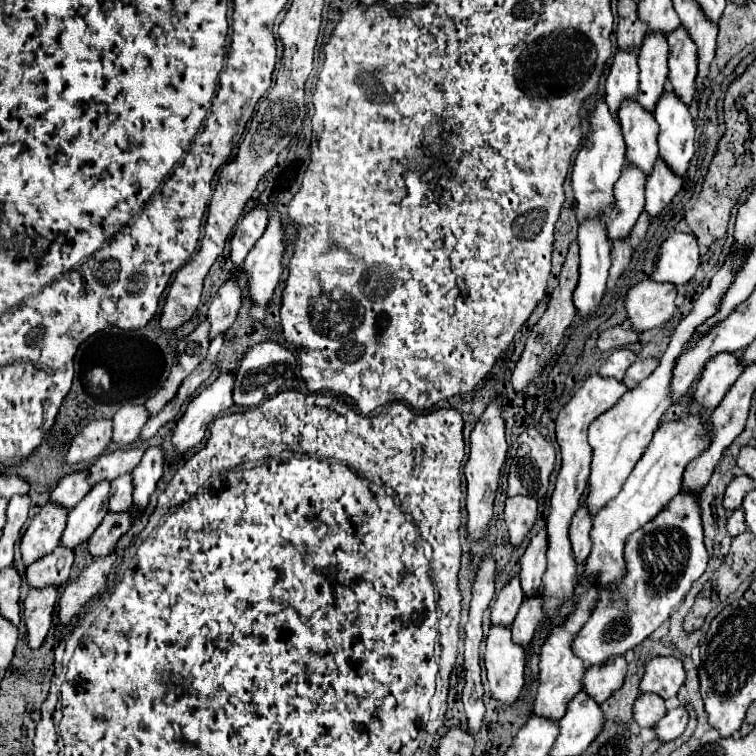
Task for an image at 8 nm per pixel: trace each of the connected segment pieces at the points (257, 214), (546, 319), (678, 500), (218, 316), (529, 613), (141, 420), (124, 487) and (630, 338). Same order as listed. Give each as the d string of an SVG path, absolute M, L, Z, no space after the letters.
M257 206L251 212L247 212L243 220L235 226L235 234L231 238L231 260L235 266L243 264L245 256L251 252L257 240L265 234L267 224L269 224L267 210L263 206Z
M573 242L569 246L567 260L565 260L563 270L561 270L559 286L553 290L553 294L549 298L549 308L543 314L543 318L535 324L535 328L531 330L531 334L529 334L529 338L525 342L525 350L523 350L521 358L517 360L517 364L515 364L515 370L513 370L513 376L511 376L511 384L513 384L515 392L523 392L531 384L531 380L535 376L539 376L543 372L543 368L549 366L551 360L557 356L557 346L561 344L561 340L563 340L569 324L575 318L575 306L573 306L571 296L573 296L573 290L577 286L577 276L579 276L577 274L577 268L579 268L579 246L577 246L577 242Z
M681 490L651 524L633 532L631 540L627 540L627 584L623 584L623 596L619 600L603 600L595 608L595 616L587 620L573 642L575 654L591 666L641 644L669 618L671 608L685 598L693 582L705 572L707 560L699 492Z
M231 278L219 288L219 292L215 294L209 306L209 312L207 312L207 320L211 324L209 340L213 340L219 334L225 334L231 328L239 306L241 306L241 290L237 286L237 280Z
M541 596L525 600L511 626L515 644L525 648L531 642L531 636L535 636L535 628L539 626L539 616L541 616Z
M125 404L113 416L113 442L117 446L129 446L141 432L143 424L149 420L143 406Z
M119 476L119 480L113 480L109 492L109 514L127 512L131 508L131 494L133 494L131 476Z
M615 326L615 328L607 328L605 332L599 334L599 340L597 340L597 348L601 352L613 352L617 348L625 348L625 346L631 346L635 344L639 338L637 338L637 332L635 330L623 330L621 326Z

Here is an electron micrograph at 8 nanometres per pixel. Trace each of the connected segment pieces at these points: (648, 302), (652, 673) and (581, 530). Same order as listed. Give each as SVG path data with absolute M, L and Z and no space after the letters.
M651 278L639 282L627 292L625 308L637 332L663 326L677 312L675 284L659 284Z
M657 656L645 666L645 676L641 680L641 692L655 692L661 698L677 696L679 688L685 684L685 666L679 658Z
M583 504L579 512L575 512L575 518L571 522L573 524L569 528L569 540L573 544L577 566L583 566L583 560L587 560L587 552L591 552L591 538L589 538L591 520L587 520L587 512L583 512Z

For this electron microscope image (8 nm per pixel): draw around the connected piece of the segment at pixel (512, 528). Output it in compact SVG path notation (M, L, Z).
M513 496L505 502L505 522L509 528L509 538L515 548L531 534L537 522L537 502L527 496Z

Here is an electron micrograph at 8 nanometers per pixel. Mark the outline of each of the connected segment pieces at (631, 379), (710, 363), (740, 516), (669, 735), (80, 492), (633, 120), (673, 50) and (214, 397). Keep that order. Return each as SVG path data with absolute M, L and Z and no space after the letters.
M639 358L629 370L627 370L627 376L623 380L623 384L631 390L631 388L637 388L637 384L641 380L645 380L647 376L651 376L651 372L657 368L659 360L657 358Z
M721 352L719 356L707 360L695 392L695 404L691 406L689 412L715 408L743 370L745 370L743 364L739 364L739 358L731 352Z
M741 508L739 510L735 510L731 516L729 516L729 520L727 520L727 532L731 534L731 536L739 536L739 534L743 534L747 530L747 526L745 526L745 514L741 512Z
M677 706L677 708L667 710L667 716L663 720L659 720L659 724L653 730L657 732L657 736L663 742L671 742L671 740L679 738L685 732L687 722L689 722L687 708L685 706Z
M87 472L71 474L71 476L65 476L63 480L59 480L57 488L51 492L49 502L71 510L71 508L75 508L75 504L79 504L79 500L85 498L85 494L89 490L91 488L87 484Z
M631 100L631 104L619 110L619 122L627 144L627 162L649 176L657 162L659 126L655 124L655 116Z
M683 26L667 36L669 40L669 82L673 92L689 106L695 94L695 44Z
M225 374L225 376L219 376L209 388L205 388L189 402L185 414L179 418L171 436L175 454L193 450L205 438L209 424L225 408L233 406L231 388L233 388L233 376Z

